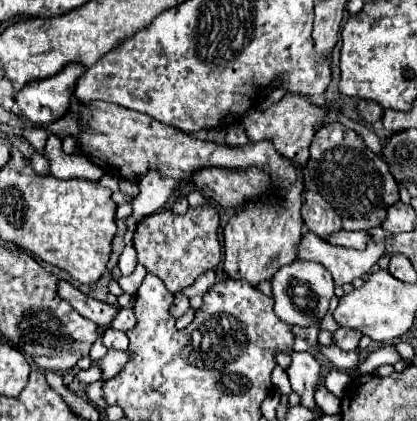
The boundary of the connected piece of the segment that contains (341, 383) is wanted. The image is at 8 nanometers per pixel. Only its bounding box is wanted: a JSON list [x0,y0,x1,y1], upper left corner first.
[324,370,348,396]

